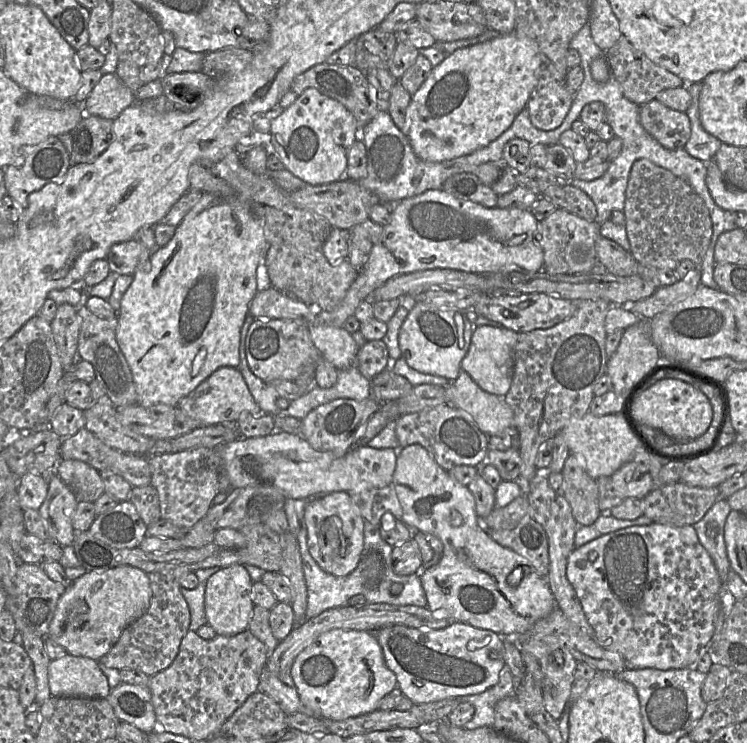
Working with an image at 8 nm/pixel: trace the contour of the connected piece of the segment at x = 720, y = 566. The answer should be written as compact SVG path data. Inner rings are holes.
M717 500L705 516L693 524L698 539L712 558L725 588L731 567L724 539L724 527L731 510L726 500Z

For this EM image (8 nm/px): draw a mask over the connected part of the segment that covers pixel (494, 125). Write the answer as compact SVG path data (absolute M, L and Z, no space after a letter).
M514 31L483 43L461 48L432 68L428 78L411 96L406 111L407 138L415 155L425 162L443 162L482 149L496 140L527 105L537 84L541 65L537 43Z

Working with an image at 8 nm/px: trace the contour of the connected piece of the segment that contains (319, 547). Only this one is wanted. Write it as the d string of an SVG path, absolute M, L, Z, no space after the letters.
M331 492L322 498L309 498L304 512L307 546L322 570L335 576L347 576L357 567L363 551L364 520L348 492Z

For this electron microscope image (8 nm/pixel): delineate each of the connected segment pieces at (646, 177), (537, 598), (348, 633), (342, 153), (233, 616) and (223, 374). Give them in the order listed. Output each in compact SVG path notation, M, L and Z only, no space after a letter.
M648 159L636 160L632 165L629 174L628 184L625 192L625 206L623 213L625 217L626 234L630 243L630 253L638 263L646 267L659 270L675 270L678 264L684 260L691 260L697 267L702 264L706 252L709 248L713 233L711 216L703 198L698 195L690 186L690 184L682 178L675 176L669 170L654 164Z
M412 444L402 448L399 451L392 482L390 484L396 492L397 498L402 508L402 522L405 523L413 532L420 531L424 534L431 534L440 539L443 544L443 551L440 560L434 566L425 569L421 575L421 583L427 599L427 608L436 618L463 622L471 626L492 630L498 634L523 634L538 620L548 616L556 607L556 600L551 592L546 577L539 575L528 562L514 551L496 543L486 532L486 528L478 525L478 516L475 511L475 501L467 486L462 485L453 478L446 470L441 468L428 453L425 448L419 444Z
M334 629L321 634L296 658L291 677L304 706L321 717L344 721L375 711L379 701L397 685L396 675L390 670L383 656L375 632Z
M307 88L292 105L272 120L270 135L274 153L285 168L315 186L348 179L348 156L356 140L363 141L362 131L352 112L342 103L315 88Z
M244 565L223 567L207 581L205 592L205 613L208 625L217 635L234 636L249 629L249 622L255 605L251 599L253 581Z
M224 366L216 370L188 395L183 397L178 407L200 426L211 426L238 421L241 413L259 416L262 411L250 393L238 368Z

